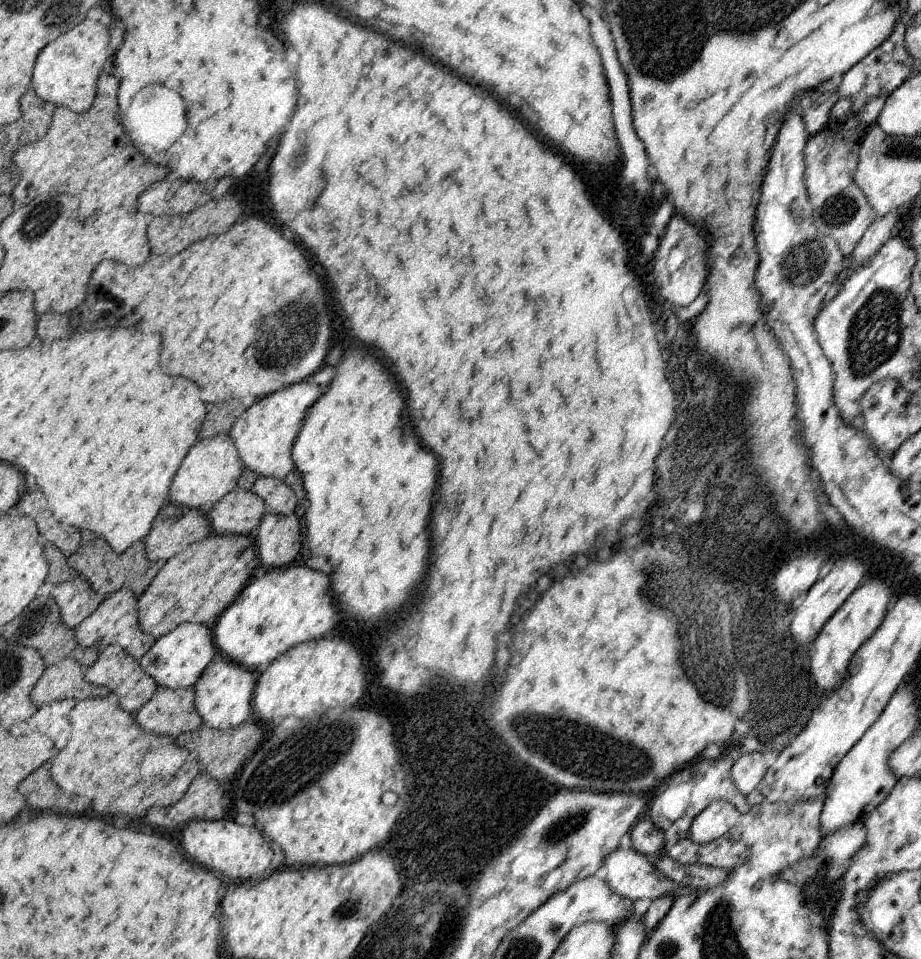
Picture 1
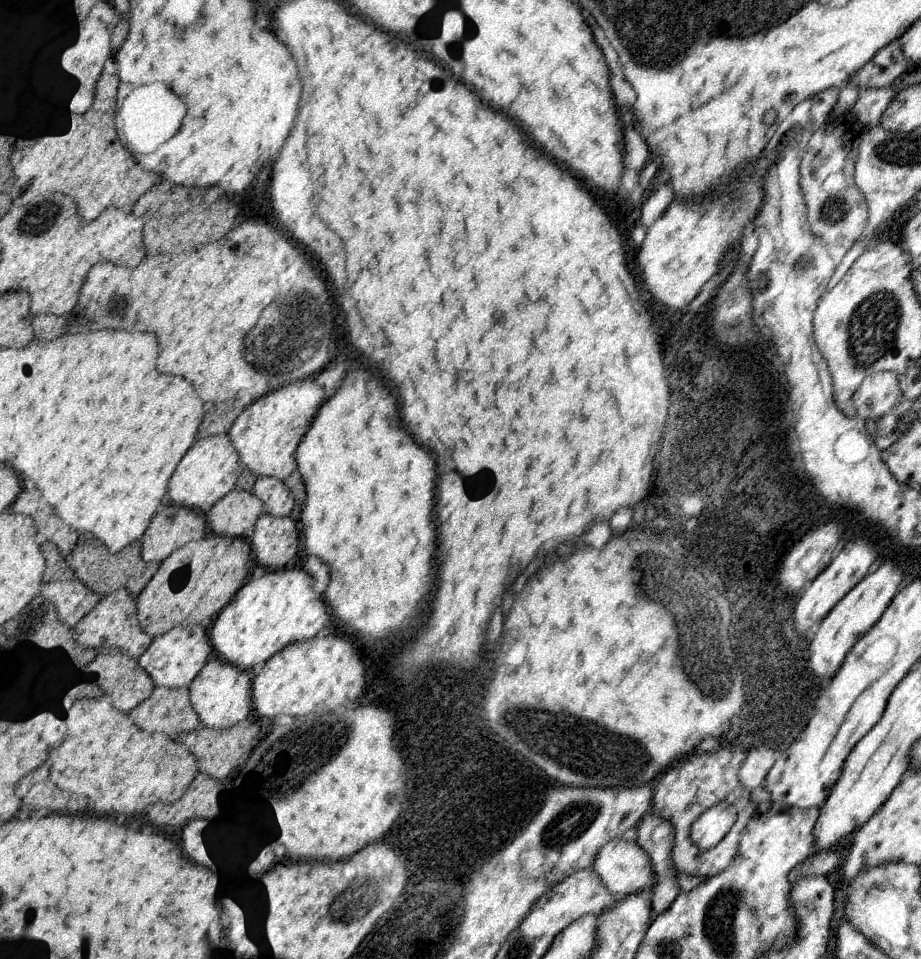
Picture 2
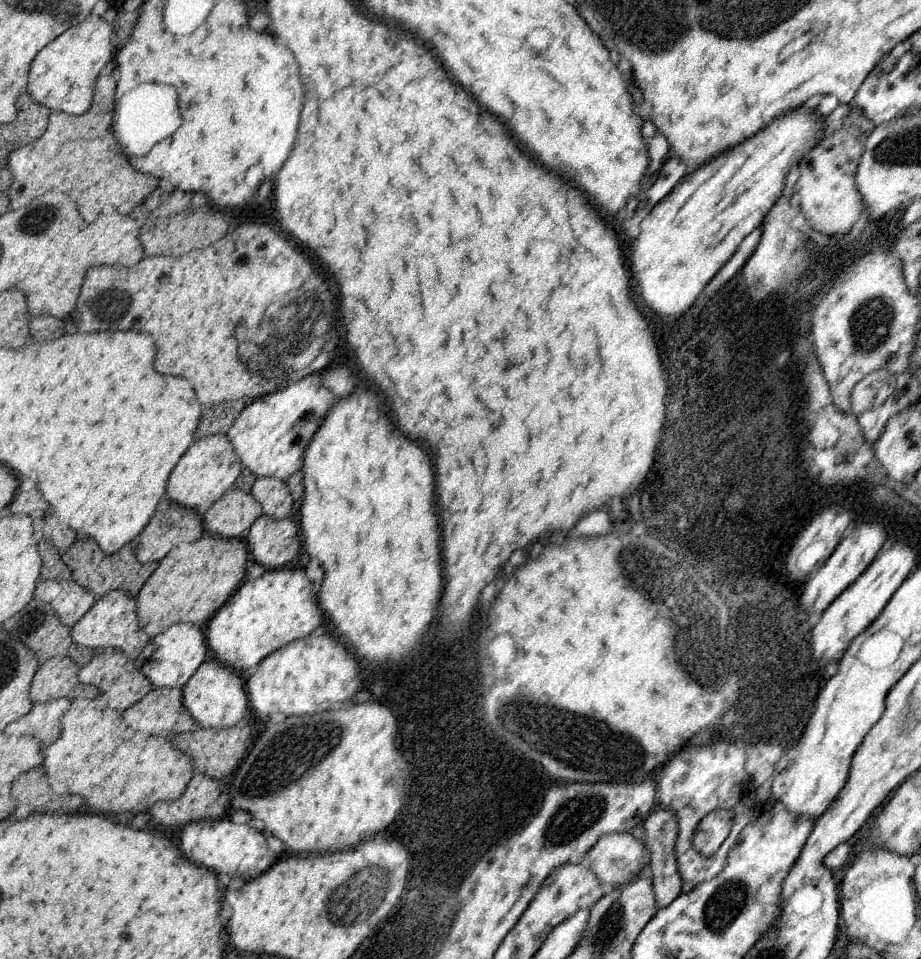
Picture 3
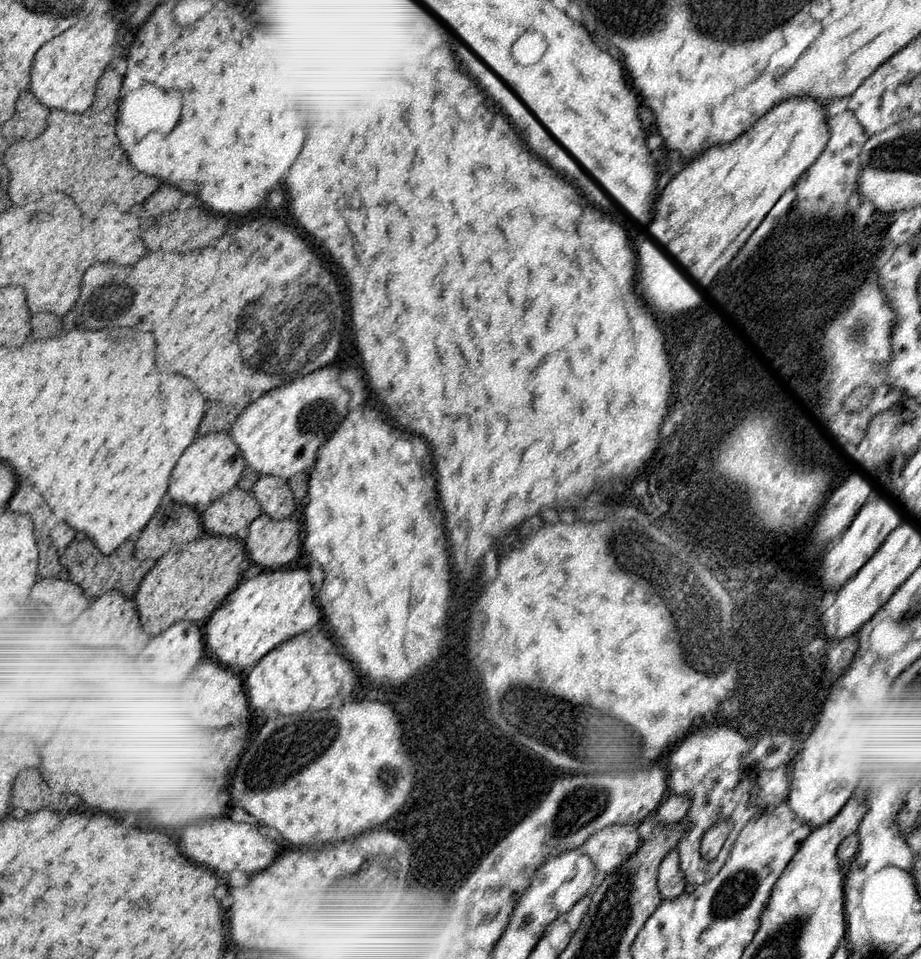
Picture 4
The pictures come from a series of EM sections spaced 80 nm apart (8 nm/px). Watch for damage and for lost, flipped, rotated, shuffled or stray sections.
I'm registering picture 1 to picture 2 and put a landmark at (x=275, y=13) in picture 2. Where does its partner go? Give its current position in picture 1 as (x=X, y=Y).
(x=275, y=13)

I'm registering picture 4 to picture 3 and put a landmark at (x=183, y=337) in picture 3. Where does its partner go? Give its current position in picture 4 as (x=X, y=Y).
(x=187, y=333)

